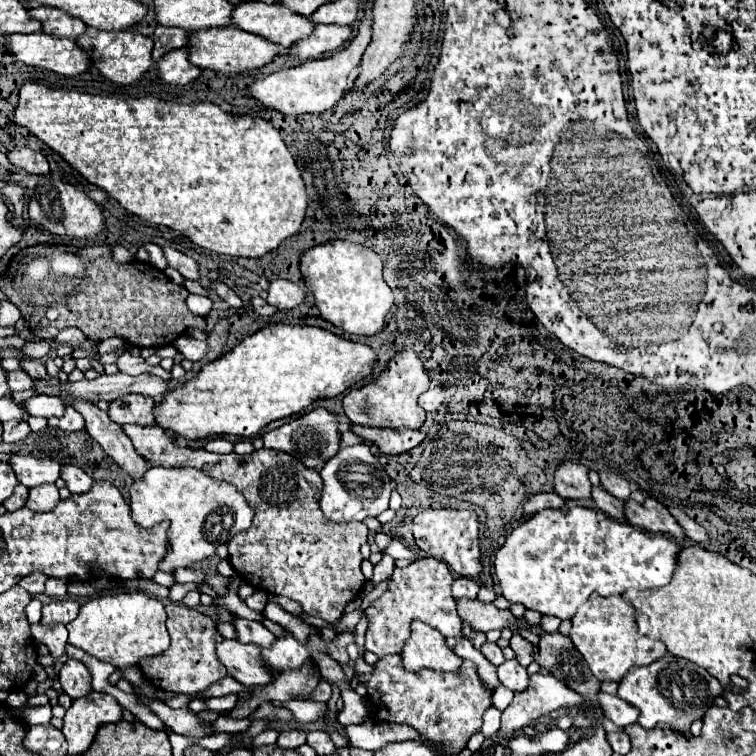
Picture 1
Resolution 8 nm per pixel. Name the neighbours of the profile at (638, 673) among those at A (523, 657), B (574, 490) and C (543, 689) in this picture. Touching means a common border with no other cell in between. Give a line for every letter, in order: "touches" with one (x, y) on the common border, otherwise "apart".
A: apart
B: apart
C: apart

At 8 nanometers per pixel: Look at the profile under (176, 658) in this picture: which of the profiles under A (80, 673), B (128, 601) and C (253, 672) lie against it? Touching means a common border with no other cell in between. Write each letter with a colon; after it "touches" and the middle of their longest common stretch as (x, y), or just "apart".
A: apart
B: touches (168, 635)
C: touches (219, 658)

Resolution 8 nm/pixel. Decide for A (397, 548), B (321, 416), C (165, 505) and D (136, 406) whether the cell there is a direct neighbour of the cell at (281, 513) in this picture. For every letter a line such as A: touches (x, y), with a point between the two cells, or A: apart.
A: apart
B: touches (292, 456)
C: touches (217, 480)
D: touches (138, 424)

